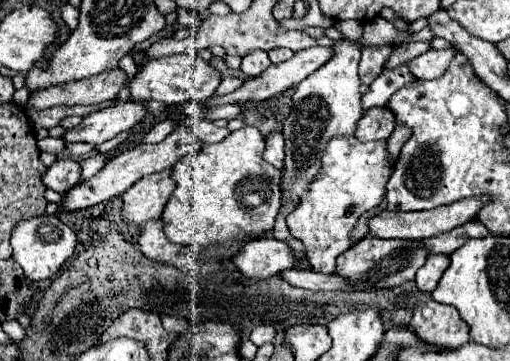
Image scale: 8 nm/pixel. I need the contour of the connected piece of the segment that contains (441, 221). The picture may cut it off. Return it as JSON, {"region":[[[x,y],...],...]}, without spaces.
{"region":[[[464,198],[462,202],[454,202],[454,206],[442,206],[438,210],[428,210],[428,212],[390,212],[382,210],[380,214],[372,216],[368,222],[368,230],[376,238],[402,238],[402,240],[422,240],[430,238],[434,234],[442,234],[446,230],[452,230],[454,226],[466,224],[474,220],[474,210],[482,206],[486,198]]]}

